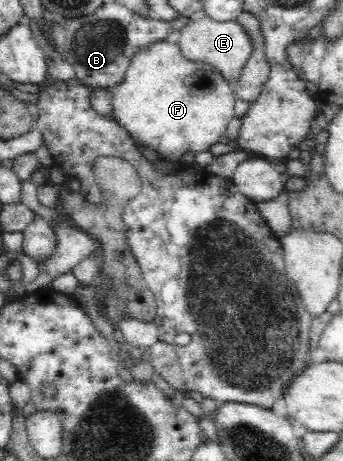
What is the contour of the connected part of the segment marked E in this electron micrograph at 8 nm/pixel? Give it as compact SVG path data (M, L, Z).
M208 16L187 23L180 30L178 45L187 60L210 64L230 83L230 86L233 86L239 80L243 67L247 64L253 50L252 40L246 35L245 29L236 20L221 23Z

